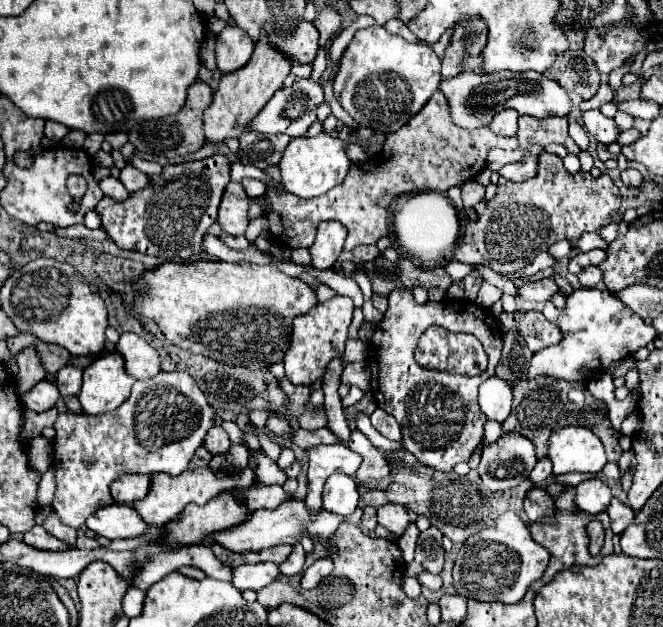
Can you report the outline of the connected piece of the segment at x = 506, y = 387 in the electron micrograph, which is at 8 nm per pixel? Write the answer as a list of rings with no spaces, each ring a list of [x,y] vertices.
[[[496,375],[480,385],[480,409],[488,419],[504,423],[512,411],[512,385]]]

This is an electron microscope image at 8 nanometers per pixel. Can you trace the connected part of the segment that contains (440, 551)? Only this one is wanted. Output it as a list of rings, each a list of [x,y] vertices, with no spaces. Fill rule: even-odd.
[[[428,527],[420,533],[416,543],[416,559],[422,559],[422,567],[434,575],[442,571],[444,565],[444,547],[442,547],[442,531],[436,527]]]

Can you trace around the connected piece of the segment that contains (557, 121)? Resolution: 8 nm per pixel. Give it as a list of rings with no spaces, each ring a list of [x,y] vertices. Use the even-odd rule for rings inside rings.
[[[520,117],[516,137],[520,141],[520,149],[526,149],[528,145],[564,143],[564,147],[572,155],[580,155],[580,151],[582,151],[568,135],[568,119],[566,117],[550,117],[550,119]]]

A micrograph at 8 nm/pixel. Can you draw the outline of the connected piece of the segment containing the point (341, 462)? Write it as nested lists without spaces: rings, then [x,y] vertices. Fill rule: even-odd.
[[[344,443],[326,445],[326,447],[318,445],[318,449],[308,451],[308,459],[310,459],[307,471],[309,492],[306,503],[310,505],[310,509],[322,507],[322,489],[324,489],[326,479],[332,473],[354,475],[362,463],[362,455],[354,453]]]

